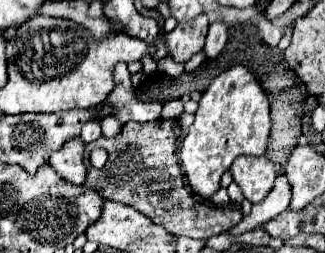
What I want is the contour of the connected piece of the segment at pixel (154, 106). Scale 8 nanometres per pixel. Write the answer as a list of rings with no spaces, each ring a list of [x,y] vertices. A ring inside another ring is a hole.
[[[119,62],[115,66],[115,90],[111,96],[107,96],[107,104],[111,108],[103,108],[105,114],[115,114],[121,122],[151,122],[161,118],[162,105],[159,101],[139,102],[135,98],[135,90],[131,84],[131,74],[127,70],[127,64]]]

